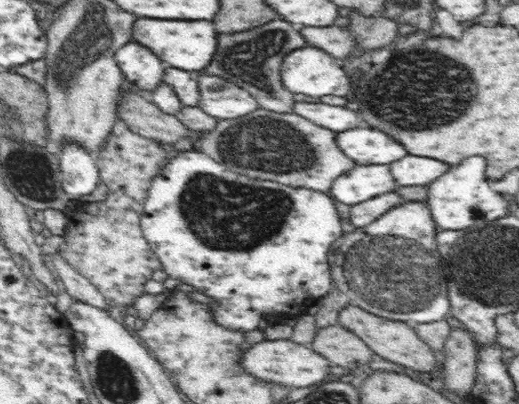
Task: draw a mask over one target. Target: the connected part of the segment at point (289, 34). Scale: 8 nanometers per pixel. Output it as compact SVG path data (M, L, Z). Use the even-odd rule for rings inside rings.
M271 20L269 24L239 32L239 34L221 34L219 36L219 50L215 52L215 60L211 60L211 66L206 66L200 72L221 77L231 81L247 92L258 102L261 109L279 114L293 113L295 95L280 82L280 65L283 64L284 56L295 49L306 47L307 40L301 36L291 24L283 24L283 20ZM221 42L227 42L229 48L221 50Z

